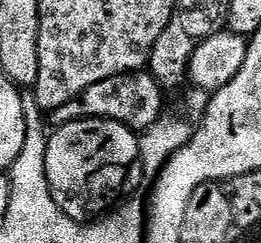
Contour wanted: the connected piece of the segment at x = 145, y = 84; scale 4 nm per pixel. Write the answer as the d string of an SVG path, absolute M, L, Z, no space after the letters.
M149 70L129 71L116 77L107 77L104 81L96 81L96 85L88 85L88 89L80 93L80 97L68 101L68 105L60 105L60 109L49 112L48 119L51 124L54 122L55 128L77 119L107 119L124 125L129 131L141 133L163 118L162 106L166 103L165 98L167 99L167 96L162 87L150 76Z

